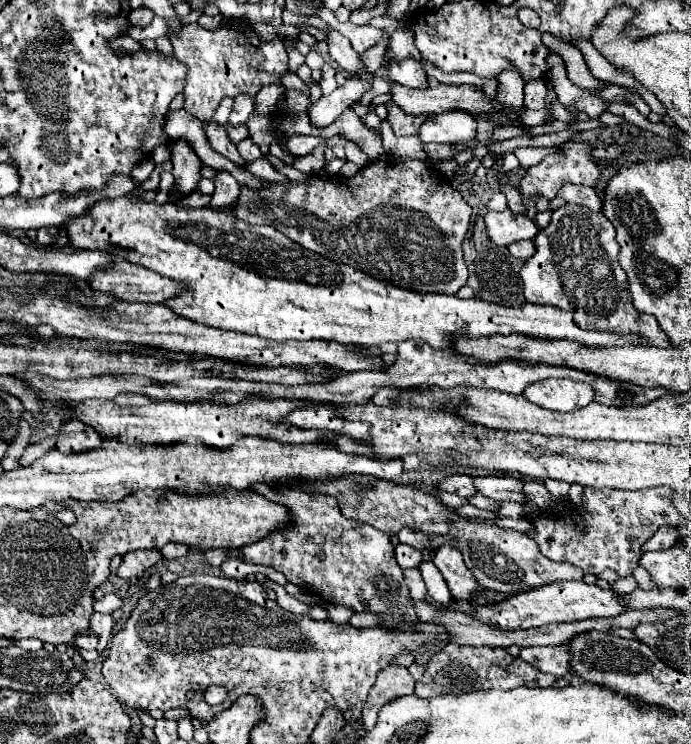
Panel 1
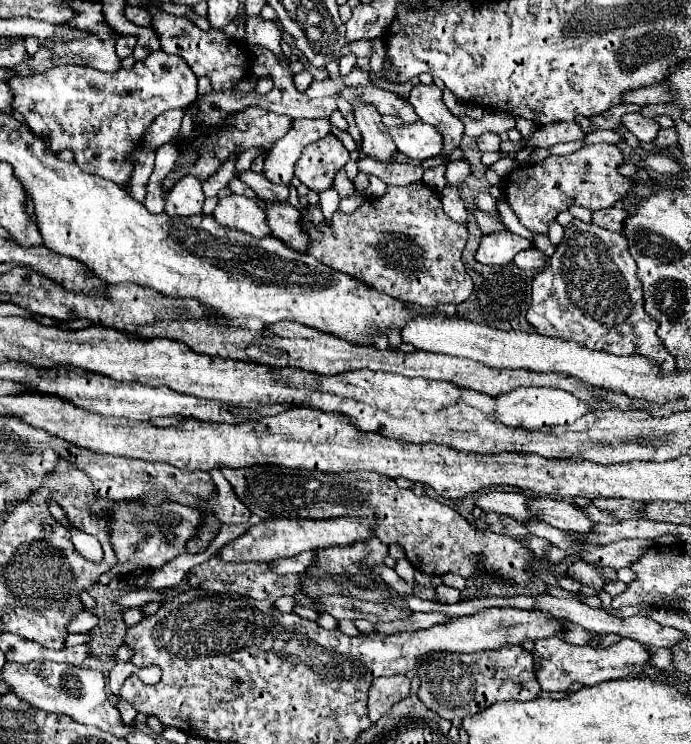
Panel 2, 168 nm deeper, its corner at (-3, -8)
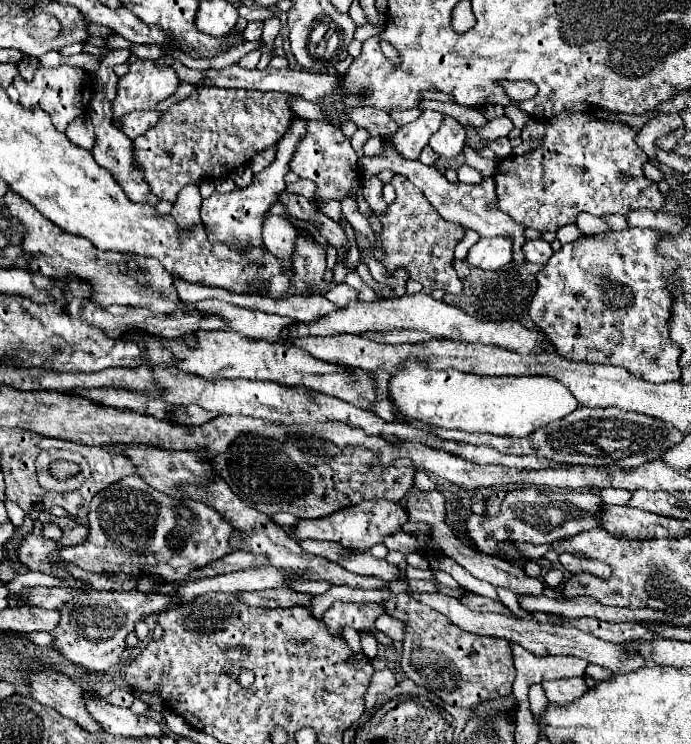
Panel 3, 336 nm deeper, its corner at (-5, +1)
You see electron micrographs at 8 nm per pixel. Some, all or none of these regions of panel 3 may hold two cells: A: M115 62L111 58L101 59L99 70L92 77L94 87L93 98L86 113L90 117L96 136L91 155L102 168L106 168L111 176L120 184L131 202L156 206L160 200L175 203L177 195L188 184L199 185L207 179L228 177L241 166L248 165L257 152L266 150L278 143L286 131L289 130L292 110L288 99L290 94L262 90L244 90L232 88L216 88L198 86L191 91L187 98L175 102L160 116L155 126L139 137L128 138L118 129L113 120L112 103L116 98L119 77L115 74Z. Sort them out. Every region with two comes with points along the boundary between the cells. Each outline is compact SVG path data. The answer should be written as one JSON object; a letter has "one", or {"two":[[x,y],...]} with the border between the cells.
{"A":{"two":[[133,141],[132,153],[134,163],[140,170],[142,179],[160,199]]}}

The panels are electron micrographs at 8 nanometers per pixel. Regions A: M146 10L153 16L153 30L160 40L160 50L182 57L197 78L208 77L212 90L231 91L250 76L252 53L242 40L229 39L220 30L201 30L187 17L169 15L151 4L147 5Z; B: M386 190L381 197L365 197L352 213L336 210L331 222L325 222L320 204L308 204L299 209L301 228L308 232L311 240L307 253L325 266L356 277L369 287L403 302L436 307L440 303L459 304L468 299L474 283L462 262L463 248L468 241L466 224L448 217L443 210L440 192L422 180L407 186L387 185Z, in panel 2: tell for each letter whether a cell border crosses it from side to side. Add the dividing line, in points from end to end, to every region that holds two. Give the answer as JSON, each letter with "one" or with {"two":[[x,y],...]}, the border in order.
{"A":"one","B":"one"}

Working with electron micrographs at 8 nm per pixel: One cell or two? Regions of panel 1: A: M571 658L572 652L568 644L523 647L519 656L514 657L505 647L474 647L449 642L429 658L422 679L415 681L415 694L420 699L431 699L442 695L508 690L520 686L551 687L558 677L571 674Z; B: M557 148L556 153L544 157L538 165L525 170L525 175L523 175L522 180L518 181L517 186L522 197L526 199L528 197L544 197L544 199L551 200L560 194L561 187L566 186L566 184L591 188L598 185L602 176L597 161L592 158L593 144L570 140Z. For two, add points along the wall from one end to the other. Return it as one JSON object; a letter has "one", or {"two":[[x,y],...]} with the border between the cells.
{"A":{"two":[[519,655],[529,664],[543,672],[551,673],[556,678]]},"B":"one"}

